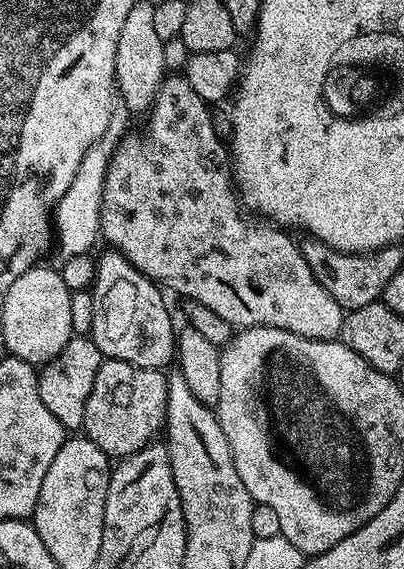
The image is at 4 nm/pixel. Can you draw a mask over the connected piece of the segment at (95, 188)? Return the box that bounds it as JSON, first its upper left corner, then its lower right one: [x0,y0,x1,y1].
[54,122,126,257]

